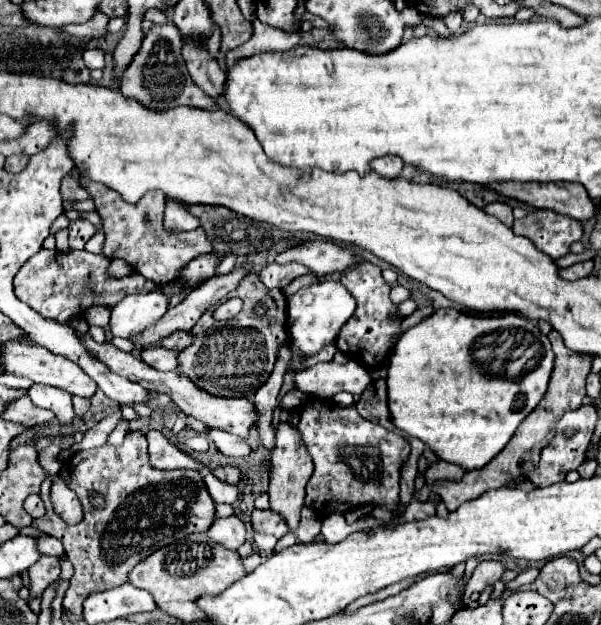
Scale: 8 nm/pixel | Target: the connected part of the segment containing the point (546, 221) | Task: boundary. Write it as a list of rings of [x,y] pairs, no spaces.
[[[531,210],[523,220],[515,220],[513,232],[529,238],[543,254],[557,260],[583,236],[581,224],[551,210]]]

